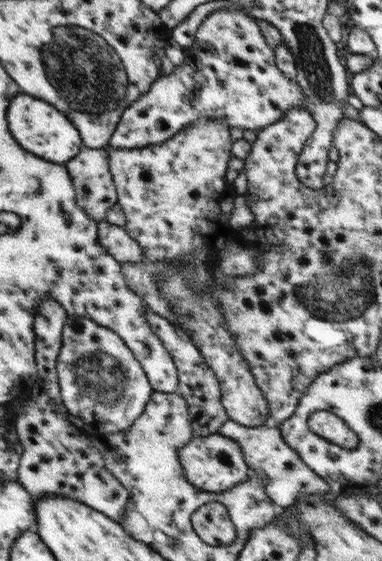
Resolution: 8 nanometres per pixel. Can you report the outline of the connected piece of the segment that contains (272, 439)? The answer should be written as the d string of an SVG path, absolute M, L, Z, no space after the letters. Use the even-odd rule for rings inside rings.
M229 419L219 429L218 434L232 438L241 445L244 461L250 471L256 472L265 481L265 492L279 510L297 503L297 499L303 493L325 493L331 488L324 478L318 477L304 461L301 461L295 449L287 445L278 427L249 428Z

